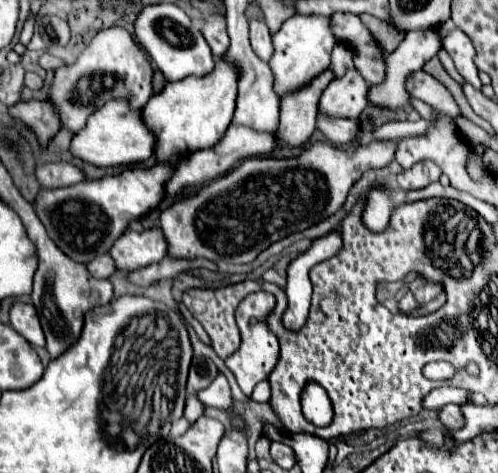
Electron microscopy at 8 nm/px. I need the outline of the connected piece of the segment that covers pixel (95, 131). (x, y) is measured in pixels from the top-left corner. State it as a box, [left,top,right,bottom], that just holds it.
[70,100,154,166]

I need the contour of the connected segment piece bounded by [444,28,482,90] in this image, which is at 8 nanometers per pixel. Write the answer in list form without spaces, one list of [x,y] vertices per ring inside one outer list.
[[[458,28],[452,30],[446,38],[444,38],[444,50],[450,54],[450,58],[454,60],[456,70],[462,74],[462,78],[472,84],[476,90],[482,88],[482,82],[478,78],[478,68],[474,64],[474,56],[476,50],[472,46],[472,42],[468,40],[468,36],[464,36],[464,32],[460,32]]]

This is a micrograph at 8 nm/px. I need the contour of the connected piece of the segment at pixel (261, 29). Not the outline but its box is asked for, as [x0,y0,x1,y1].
[250,18,274,62]

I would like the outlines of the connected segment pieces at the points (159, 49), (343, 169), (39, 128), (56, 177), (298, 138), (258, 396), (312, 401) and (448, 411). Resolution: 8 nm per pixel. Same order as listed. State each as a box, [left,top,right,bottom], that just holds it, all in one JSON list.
[[136,4,214,82],[160,140,396,264],[10,100,60,146],[36,162,84,188],[276,68,334,146],[252,380,270,402],[302,384,332,426],[438,404,464,430]]

